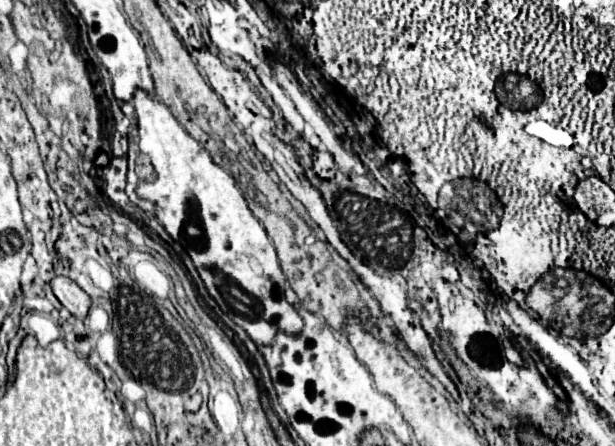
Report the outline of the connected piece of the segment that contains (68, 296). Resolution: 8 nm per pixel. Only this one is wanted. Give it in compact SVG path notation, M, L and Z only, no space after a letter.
M54 277L52 279L52 289L58 301L76 317L84 319L90 309L90 297L68 277Z

